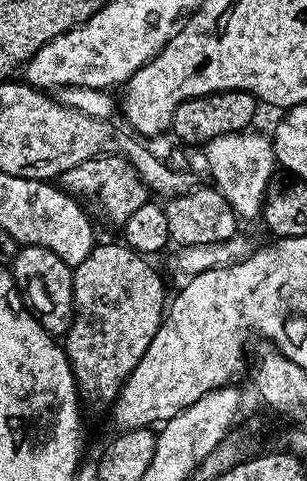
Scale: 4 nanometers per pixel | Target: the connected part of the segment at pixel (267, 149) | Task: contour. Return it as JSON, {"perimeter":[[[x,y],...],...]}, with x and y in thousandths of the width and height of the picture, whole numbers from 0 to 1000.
{"perimeter":[[[827,274],[717,281],[664,301],[671,335],[684,341],[687,364],[697,366],[694,383],[730,405],[730,414],[743,414],[756,439],[788,455],[837,453],[850,445],[866,391],[899,364],[889,291],[870,279],[863,285],[853,277]]]}

